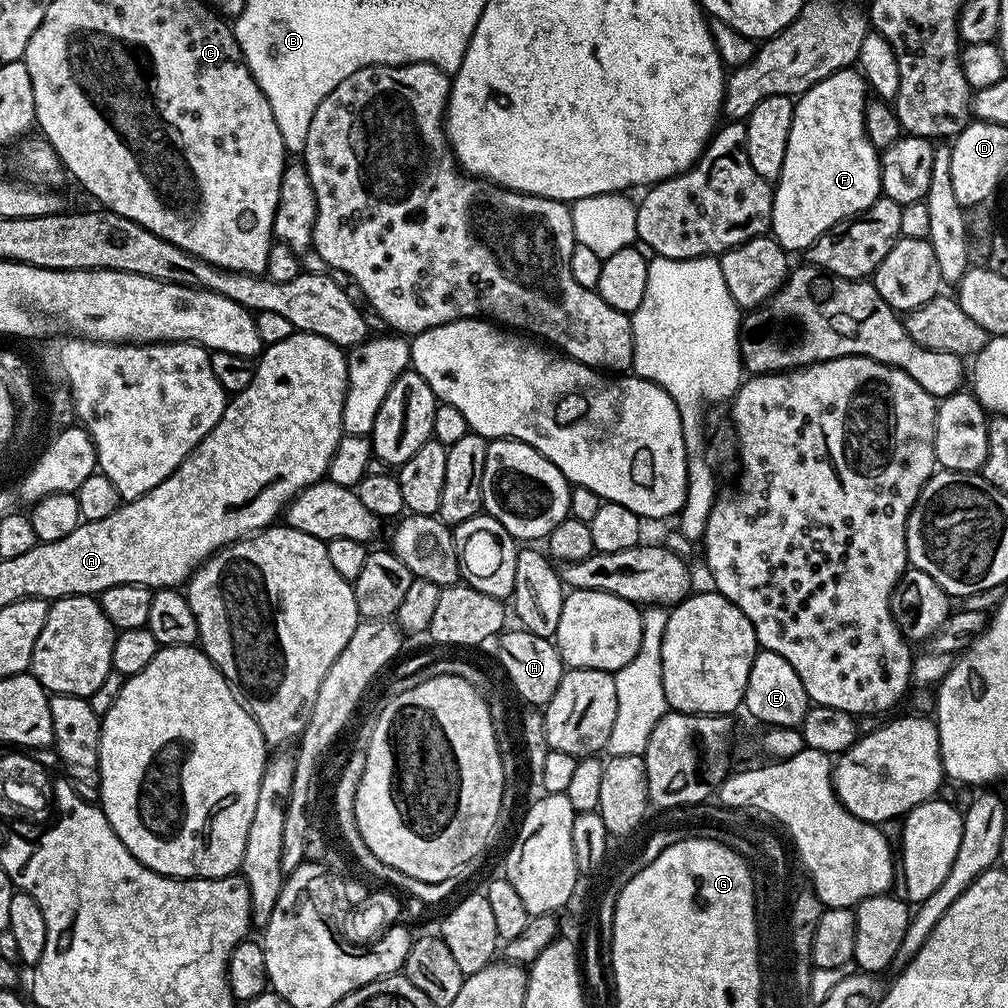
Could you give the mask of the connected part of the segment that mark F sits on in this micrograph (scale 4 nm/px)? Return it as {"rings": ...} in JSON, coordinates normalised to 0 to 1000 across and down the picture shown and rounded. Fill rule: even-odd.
{"rings":[[[848,66],[836,67],[823,77],[815,77],[789,100],[786,108],[784,137],[780,141],[780,157],[776,161],[774,178],[769,180],[766,192],[765,233],[780,248],[800,248],[823,224],[839,215],[859,208],[873,197],[873,157],[871,148],[861,139],[857,128],[857,105],[863,88]]]}

